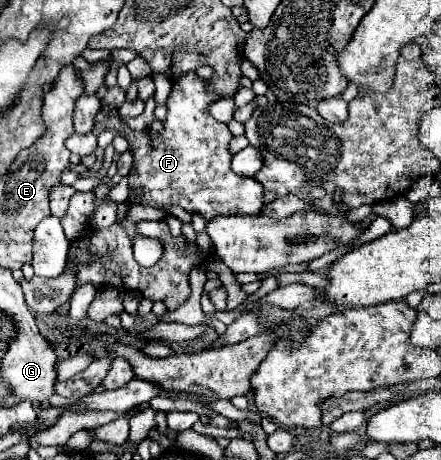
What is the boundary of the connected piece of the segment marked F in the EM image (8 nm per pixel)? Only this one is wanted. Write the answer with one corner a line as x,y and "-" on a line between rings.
189,72
181,76
177,82
173,82
171,96
167,100
167,120
165,132
155,134
151,130
137,132
131,130
121,122
119,116
107,118
101,124
95,126
97,132
101,130
119,130
127,136
129,144
135,148
135,166
129,174
129,188
141,188
143,200
141,204
161,208
165,210
171,204
177,204
185,208
187,212
199,210
205,220
211,220
211,216
237,216
237,214
249,214
257,216
263,206
263,188
255,178
249,176
237,176
229,168
229,140
233,138
227,124
217,122
207,114
207,106
215,102
217,98
213,92
207,90
205,80
197,78
195,72

